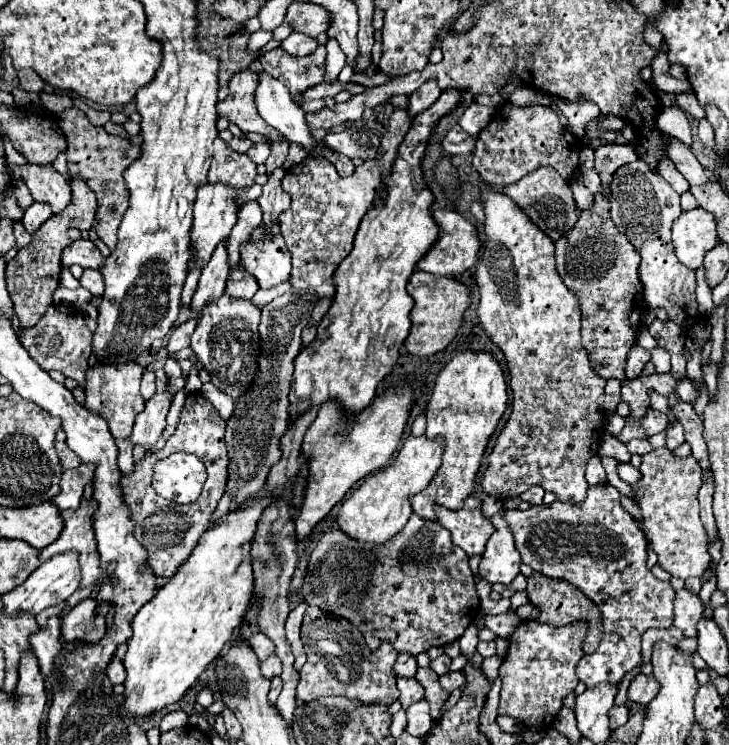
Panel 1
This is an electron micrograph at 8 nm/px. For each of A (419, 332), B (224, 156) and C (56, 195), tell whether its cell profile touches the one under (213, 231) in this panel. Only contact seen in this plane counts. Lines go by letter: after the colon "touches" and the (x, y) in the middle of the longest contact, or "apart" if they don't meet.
A: apart
B: touches (230, 184)
C: apart

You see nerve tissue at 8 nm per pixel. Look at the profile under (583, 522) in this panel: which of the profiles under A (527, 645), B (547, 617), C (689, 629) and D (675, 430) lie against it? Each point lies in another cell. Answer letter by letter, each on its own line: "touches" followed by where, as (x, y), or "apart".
A: touches (576, 667)
B: touches (586, 598)
C: touches (673, 608)
D: apart

